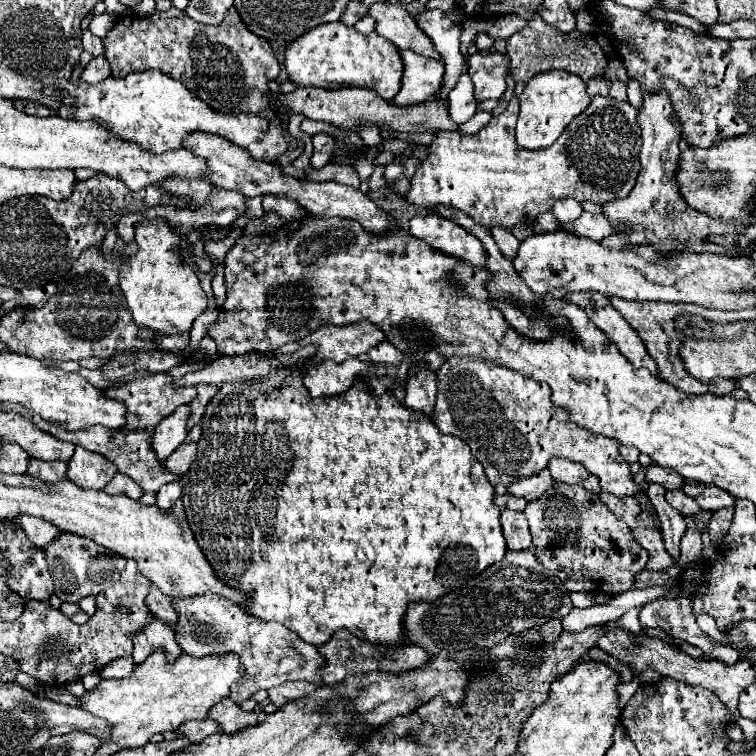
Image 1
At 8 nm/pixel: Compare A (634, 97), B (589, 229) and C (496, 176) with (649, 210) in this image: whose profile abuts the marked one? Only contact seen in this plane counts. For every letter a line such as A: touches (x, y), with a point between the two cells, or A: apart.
A: touches (641, 102)
B: touches (611, 225)
C: touches (638, 160)

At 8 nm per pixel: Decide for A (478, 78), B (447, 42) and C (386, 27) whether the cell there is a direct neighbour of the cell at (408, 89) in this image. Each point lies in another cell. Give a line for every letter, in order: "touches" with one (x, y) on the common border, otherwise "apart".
A: apart
B: touches (441, 78)
C: touches (420, 53)

